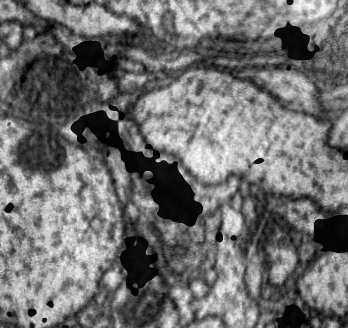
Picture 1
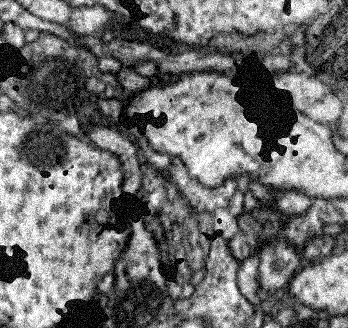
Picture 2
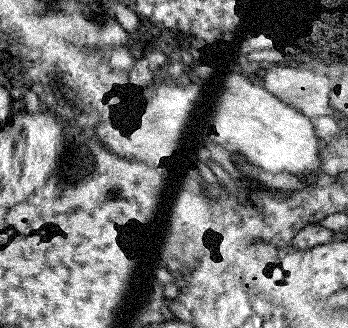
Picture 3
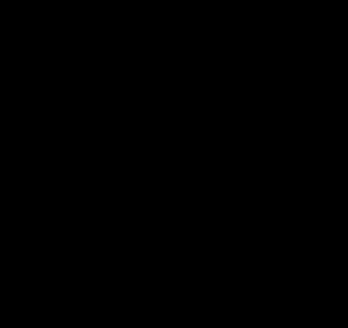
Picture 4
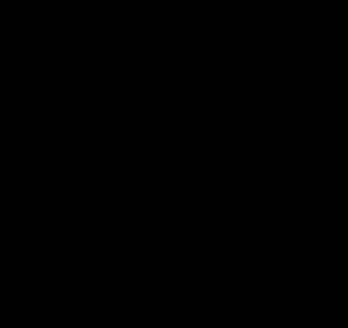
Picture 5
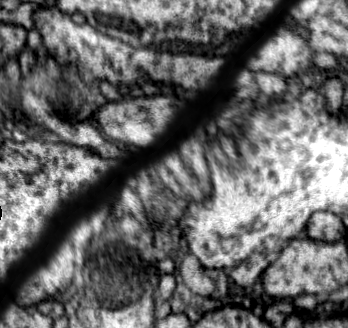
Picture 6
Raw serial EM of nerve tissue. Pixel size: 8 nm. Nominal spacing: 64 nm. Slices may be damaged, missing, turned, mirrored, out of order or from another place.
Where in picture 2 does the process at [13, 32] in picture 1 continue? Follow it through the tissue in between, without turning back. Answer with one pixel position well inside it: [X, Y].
[11, 33]

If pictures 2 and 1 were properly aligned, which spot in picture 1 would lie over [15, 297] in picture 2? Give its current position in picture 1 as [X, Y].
[22, 296]

